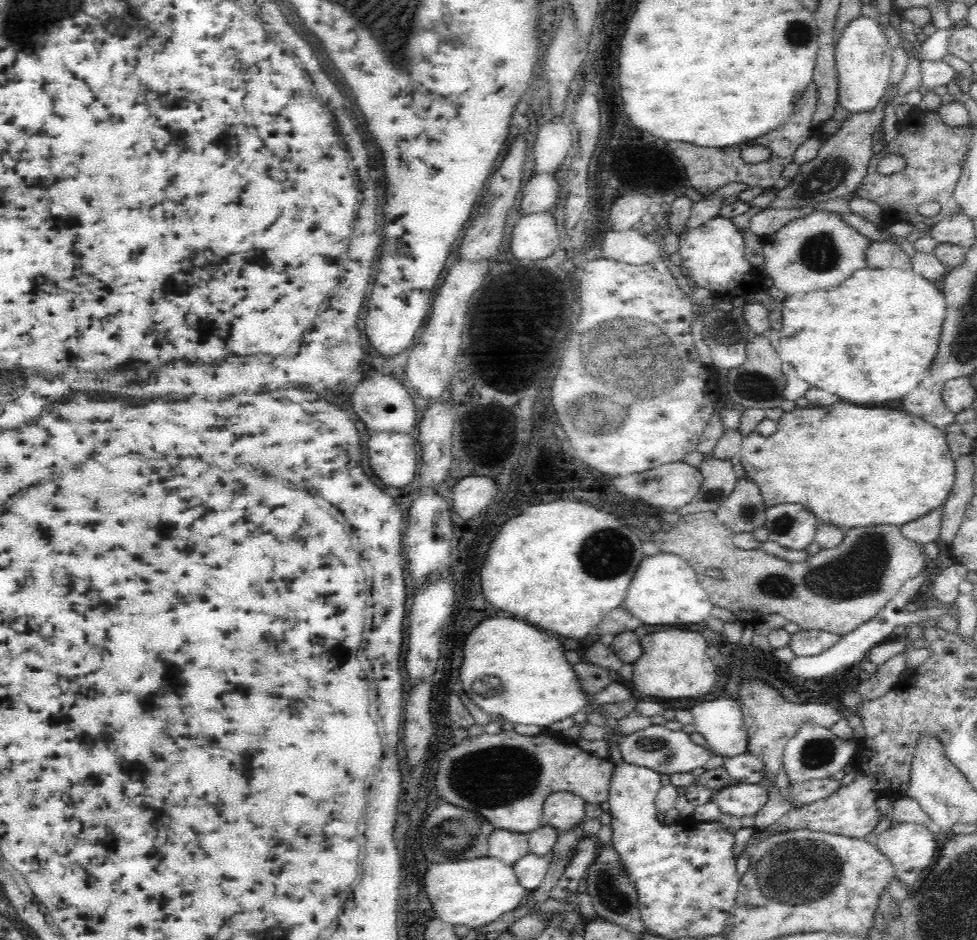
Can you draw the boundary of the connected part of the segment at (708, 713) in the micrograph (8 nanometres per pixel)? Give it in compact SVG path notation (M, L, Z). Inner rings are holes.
M722 697L698 702L690 712L696 730L704 735L708 746L718 755L732 758L748 752L749 736L738 699Z

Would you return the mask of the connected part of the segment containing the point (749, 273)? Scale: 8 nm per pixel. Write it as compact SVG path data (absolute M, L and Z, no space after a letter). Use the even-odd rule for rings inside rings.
M722 214L712 216L694 228L685 228L679 235L682 269L696 286L707 288L716 295L746 296L760 293L765 287L763 273L744 257L744 236L732 218Z

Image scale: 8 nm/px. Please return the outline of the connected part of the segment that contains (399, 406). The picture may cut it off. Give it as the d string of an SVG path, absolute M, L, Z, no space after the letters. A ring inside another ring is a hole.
M376 370L368 374L364 380L360 380L352 392L352 406L356 414L368 424L368 430L410 430L414 428L416 420L416 406L412 402L410 392L404 388L404 384L392 376L384 374L382 370Z

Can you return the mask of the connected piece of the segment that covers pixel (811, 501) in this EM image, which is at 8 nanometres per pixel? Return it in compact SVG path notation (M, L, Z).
M838 402L830 404L830 406L816 405L814 408L796 407L791 412L785 412L777 420L777 432L772 438L763 438L760 434L756 433L745 435L744 444L738 453L745 472L760 486L766 505L786 502L802 503L823 522L829 520L845 528L852 526L876 526L880 524L896 525L899 527L907 522L912 522L912 520L923 518L941 508L951 495L954 483L956 482L957 460L952 456L952 450L948 446L947 434L946 430L937 428L922 417L910 413L906 408L892 410L892 408L876 408L872 405L856 406L856 404Z

